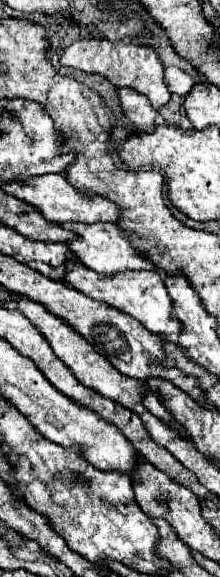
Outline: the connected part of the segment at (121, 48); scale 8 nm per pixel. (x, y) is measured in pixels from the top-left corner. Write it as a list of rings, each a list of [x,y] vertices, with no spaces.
[[[85,34],[81,40],[73,42],[69,48],[65,48],[59,62],[61,62],[61,66],[77,68],[87,74],[99,74],[117,88],[131,88],[131,90],[147,96],[155,110],[165,106],[171,98],[171,92],[167,90],[167,84],[163,78],[163,64],[159,60],[157,52],[153,48],[141,46],[133,40],[109,42],[105,38],[91,38],[89,34]]]

